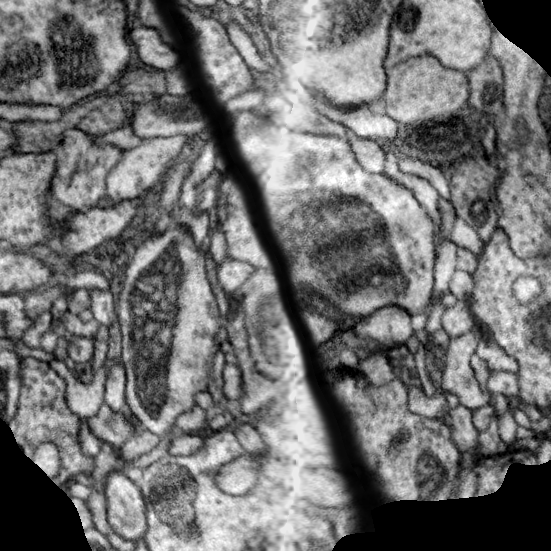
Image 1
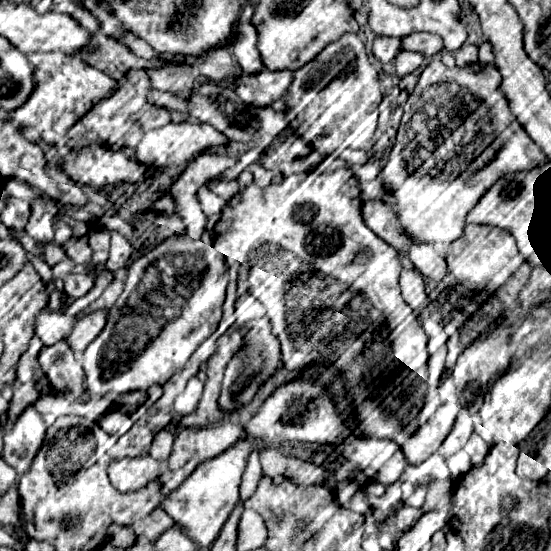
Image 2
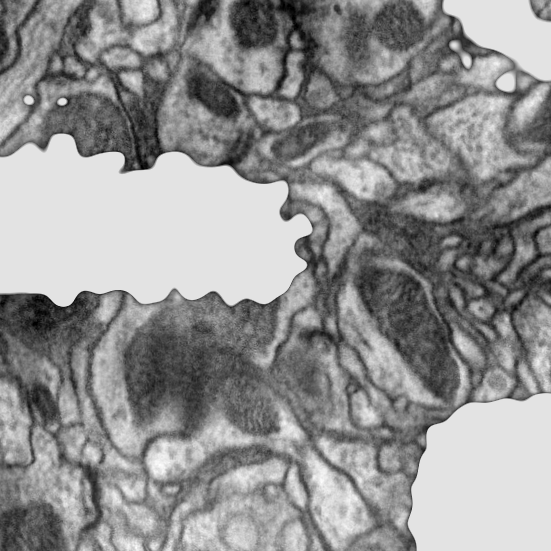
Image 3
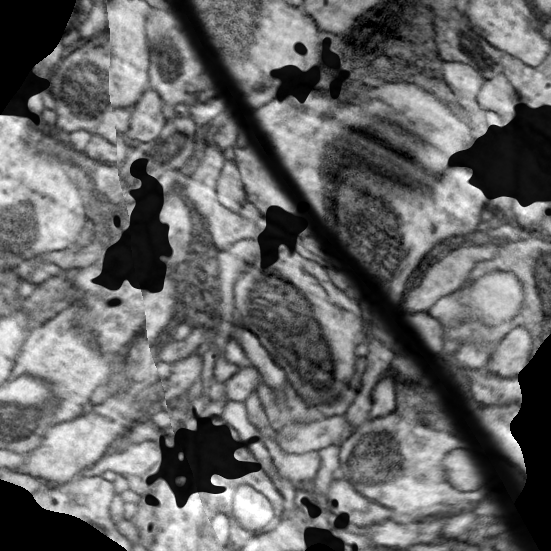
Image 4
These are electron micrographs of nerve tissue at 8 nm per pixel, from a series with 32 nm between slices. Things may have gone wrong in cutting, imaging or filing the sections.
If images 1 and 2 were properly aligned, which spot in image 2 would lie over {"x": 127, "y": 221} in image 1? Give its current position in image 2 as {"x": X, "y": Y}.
{"x": 143, "y": 180}

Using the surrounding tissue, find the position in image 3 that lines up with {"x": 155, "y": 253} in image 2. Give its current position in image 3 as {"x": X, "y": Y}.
{"x": 408, "y": 269}

